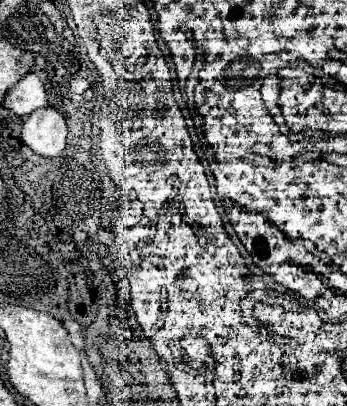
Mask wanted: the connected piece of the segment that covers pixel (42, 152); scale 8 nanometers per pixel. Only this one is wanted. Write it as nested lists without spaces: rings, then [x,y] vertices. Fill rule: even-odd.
[[[55,108],[35,110],[23,122],[23,142],[39,156],[61,156],[65,150],[67,126]]]

